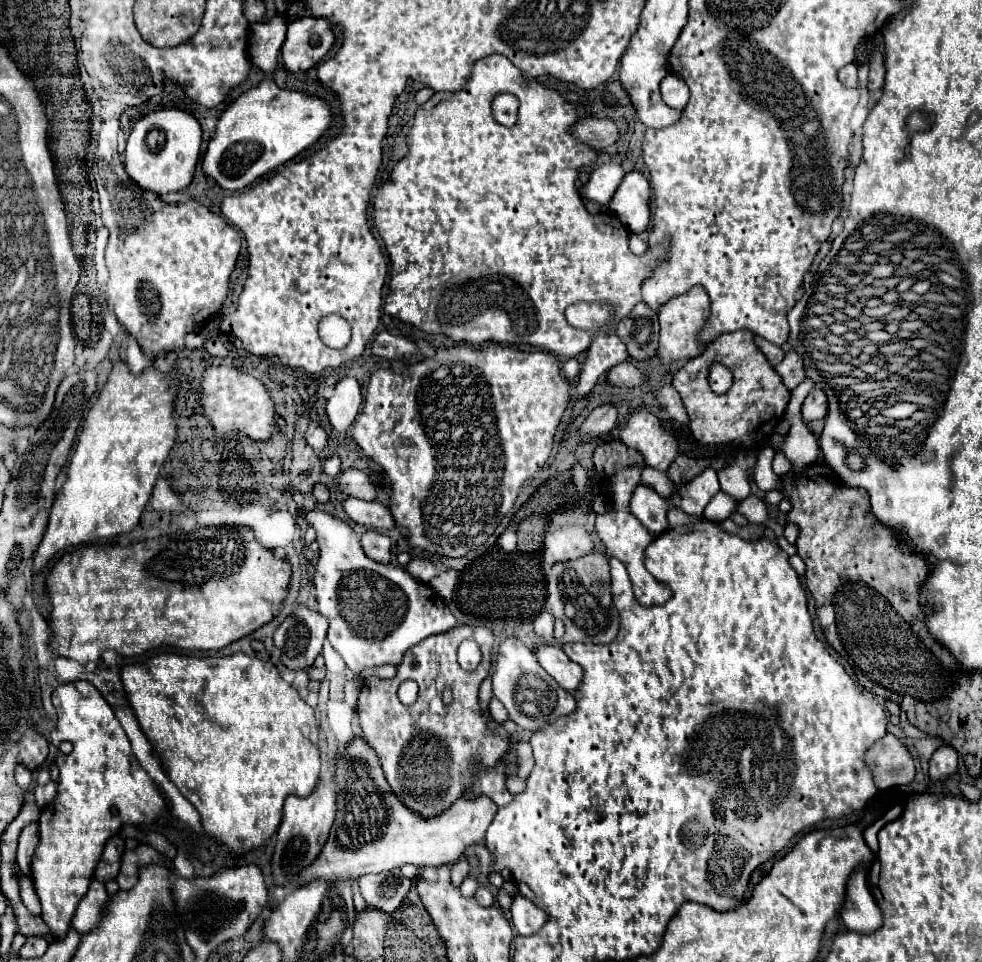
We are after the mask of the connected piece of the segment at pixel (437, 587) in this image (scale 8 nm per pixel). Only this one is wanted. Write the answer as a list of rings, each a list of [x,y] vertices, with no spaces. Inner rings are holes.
[[[443,570],[441,574],[437,574],[429,586],[445,600],[451,600],[453,590],[455,590],[455,582],[457,582],[457,572],[455,570]]]

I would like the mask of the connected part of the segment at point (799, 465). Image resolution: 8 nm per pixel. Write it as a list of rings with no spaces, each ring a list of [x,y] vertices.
[[[807,378],[791,392],[791,402],[785,412],[785,418],[791,422],[791,430],[789,430],[785,442],[774,448],[783,452],[793,462],[793,472],[791,472],[793,480],[799,476],[799,472],[803,472],[803,468],[807,464],[813,464],[817,460],[817,450],[819,450],[817,440],[801,420],[801,404],[807,398],[807,394],[813,390],[813,386],[815,386],[815,382],[811,382],[811,378]]]

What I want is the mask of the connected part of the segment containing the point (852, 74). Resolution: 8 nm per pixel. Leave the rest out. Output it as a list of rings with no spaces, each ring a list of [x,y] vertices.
[[[847,64],[845,68],[841,68],[839,70],[839,80],[847,88],[857,88],[857,66],[855,64]]]

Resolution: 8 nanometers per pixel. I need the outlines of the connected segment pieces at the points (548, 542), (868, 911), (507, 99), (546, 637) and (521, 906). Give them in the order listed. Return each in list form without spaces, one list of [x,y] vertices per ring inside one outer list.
[[[563,526],[561,530],[555,530],[545,536],[543,540],[543,560],[553,566],[563,560],[577,560],[579,556],[587,556],[595,548],[591,534],[583,526]]]
[[[859,866],[857,872],[851,872],[847,900],[839,914],[845,926],[855,932],[875,932],[881,926],[881,910],[867,888],[867,866]]]
[[[499,94],[493,100],[495,120],[503,126],[513,126],[517,122],[517,106],[519,106],[519,100],[515,100],[513,94]]]
[[[543,612],[535,618],[535,632],[543,638],[543,642],[553,642],[553,616],[549,612]]]
[[[515,894],[511,906],[511,922],[521,936],[531,936],[543,928],[543,924],[547,922],[547,914],[529,898]]]

